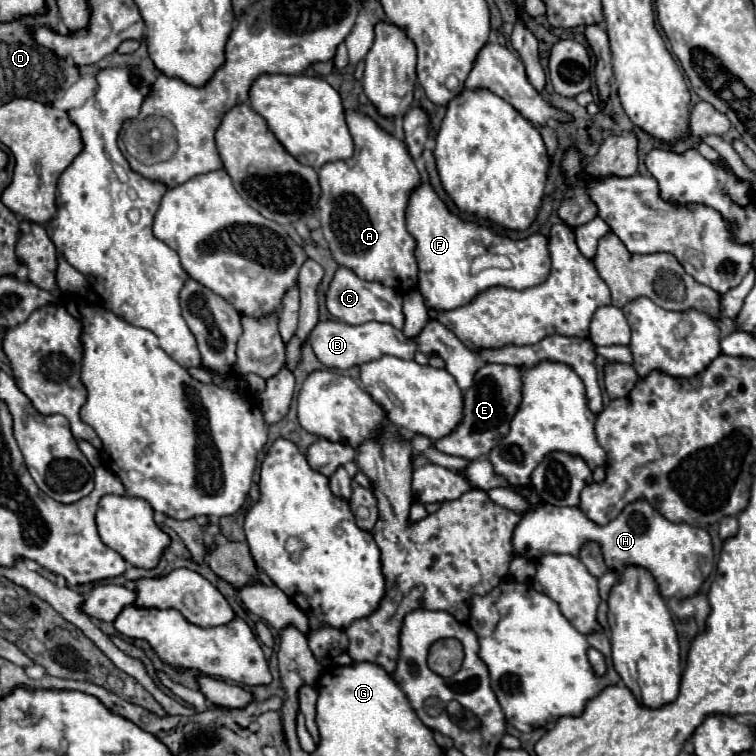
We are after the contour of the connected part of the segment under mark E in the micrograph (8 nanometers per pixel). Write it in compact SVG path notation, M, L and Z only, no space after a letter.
M485 364L477 370L473 386L465 390L463 394L463 420L459 426L443 436L441 440L435 440L435 448L443 454L461 456L467 460L475 460L479 456L485 456L491 452L491 448L507 434L511 416L517 412L517 406L521 402L521 372L517 366L505 366L505 364Z

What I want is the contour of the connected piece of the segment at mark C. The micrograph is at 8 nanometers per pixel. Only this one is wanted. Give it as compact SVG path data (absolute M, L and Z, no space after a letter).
M339 266L329 290L325 294L325 306L327 310L341 322L351 324L351 326L359 326L365 322L383 322L383 324L391 324L395 328L403 328L403 312L401 312L401 294L397 290L391 290L389 286L383 286L381 282L369 282L359 278L353 270Z

